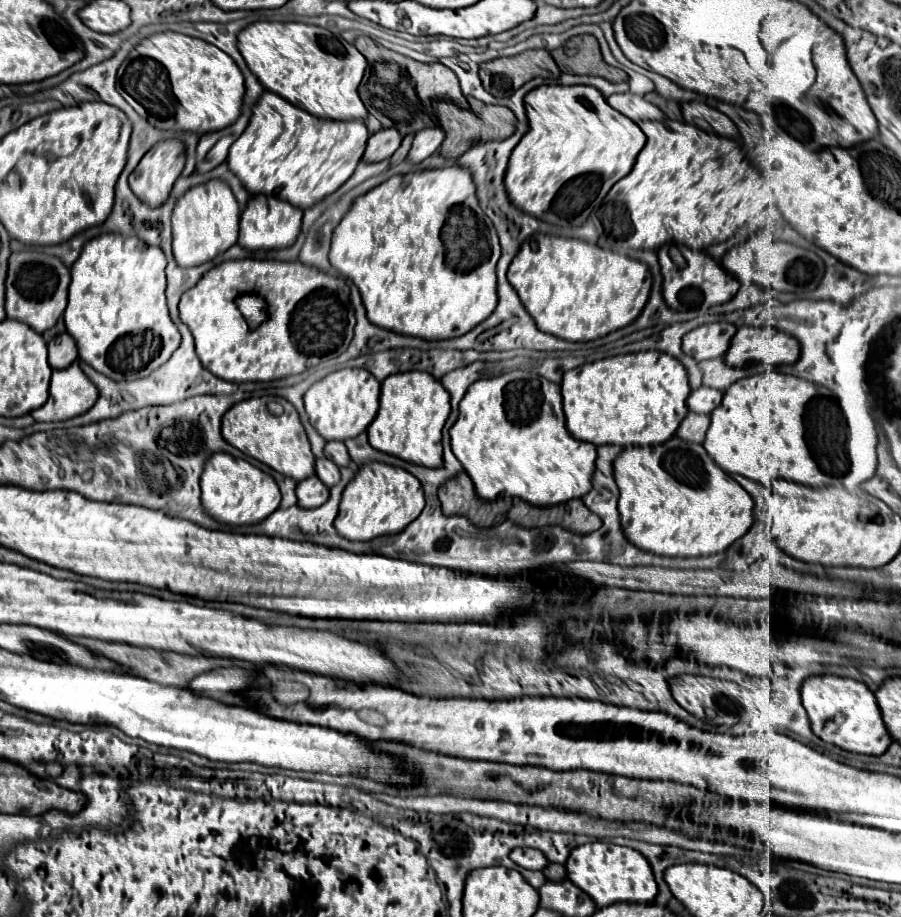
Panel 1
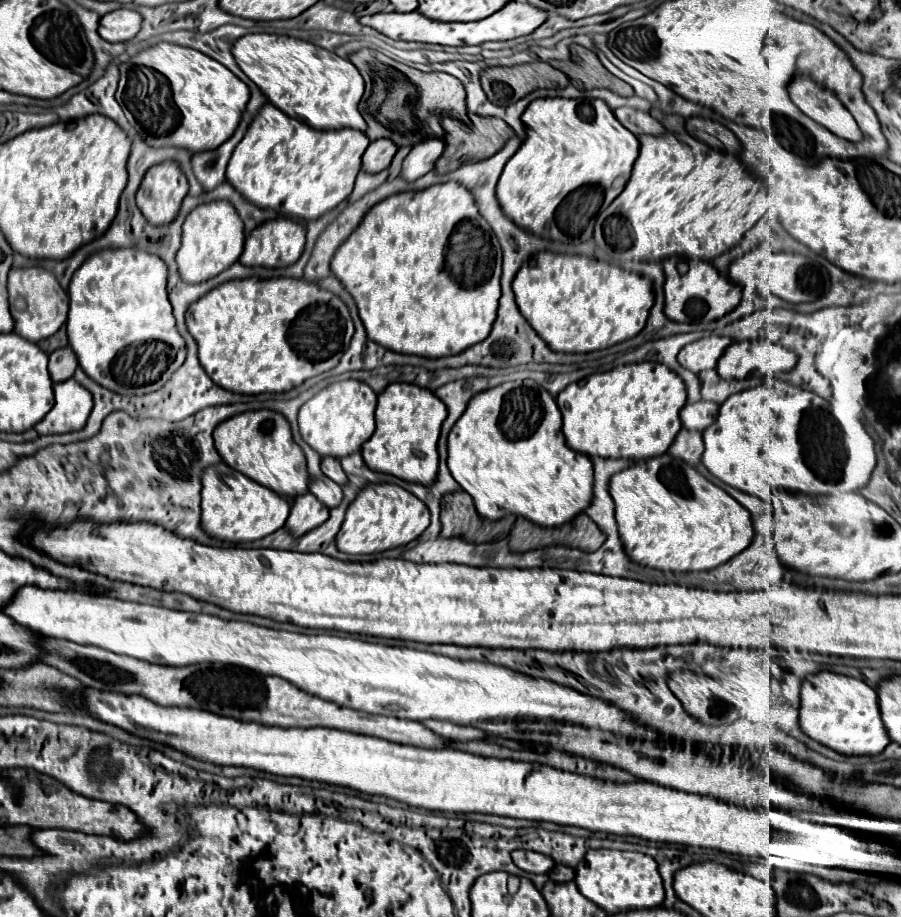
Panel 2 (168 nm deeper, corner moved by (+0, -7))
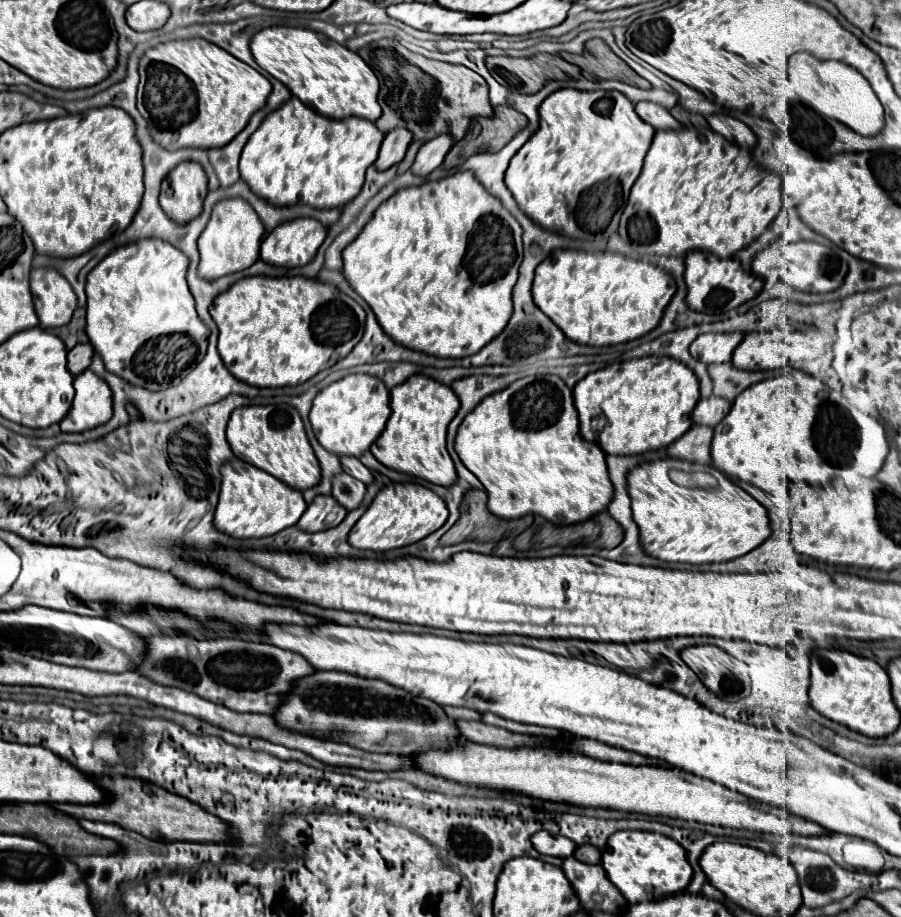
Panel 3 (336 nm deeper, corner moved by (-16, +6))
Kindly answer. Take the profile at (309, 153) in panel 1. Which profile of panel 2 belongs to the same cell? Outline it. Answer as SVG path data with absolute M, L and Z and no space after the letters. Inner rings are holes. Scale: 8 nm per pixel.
M264 104L264 108L252 120L246 136L232 152L226 168L226 182L232 184L232 188L236 188L236 192L240 192L248 202L260 208L270 208L282 216L300 220L316 220L350 196L356 174L360 172L362 154L366 152L368 144L370 140L360 130L314 130L304 122L286 116L276 106Z

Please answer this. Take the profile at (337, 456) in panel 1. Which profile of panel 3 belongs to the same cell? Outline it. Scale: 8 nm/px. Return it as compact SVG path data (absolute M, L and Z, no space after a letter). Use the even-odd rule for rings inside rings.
M342 455L340 457L340 461L342 461L342 469L346 471L346 473L350 473L352 477L356 477L356 479L360 479L362 483L372 483L372 473L358 461L358 457L350 457L350 455Z

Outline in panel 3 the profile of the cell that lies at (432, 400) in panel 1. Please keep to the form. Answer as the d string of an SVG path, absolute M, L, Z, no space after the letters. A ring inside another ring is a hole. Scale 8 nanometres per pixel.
M412 375L390 391L392 415L382 435L372 443L374 457L390 469L422 477L436 485L452 485L456 471L446 449L446 429L458 407L460 399L448 385L426 375Z

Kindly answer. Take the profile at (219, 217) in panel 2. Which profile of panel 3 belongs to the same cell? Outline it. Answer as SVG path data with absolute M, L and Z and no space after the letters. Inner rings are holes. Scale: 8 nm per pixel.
M240 197L218 201L212 209L206 229L198 237L198 251L200 251L198 275L202 279L212 281L250 267L260 257L258 251L262 239L264 239L264 225L250 203L246 203Z

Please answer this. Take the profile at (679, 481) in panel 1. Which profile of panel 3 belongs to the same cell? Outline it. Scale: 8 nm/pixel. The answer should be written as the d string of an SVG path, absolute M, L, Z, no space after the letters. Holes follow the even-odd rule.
M672 457L640 463L628 473L628 493L632 499L634 521L640 529L642 549L660 561L690 565L732 561L762 545L770 537L766 509L712 465L696 465ZM670 469L686 473L706 471L718 479L718 485L712 489L680 487L668 477Z

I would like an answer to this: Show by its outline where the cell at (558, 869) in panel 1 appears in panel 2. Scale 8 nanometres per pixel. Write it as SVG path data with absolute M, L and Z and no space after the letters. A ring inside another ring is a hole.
M558 864L558 866L554 866L548 874L550 874L550 878L552 878L554 882L568 882L568 880L574 880L576 870L570 868L570 866L562 866L562 864Z

